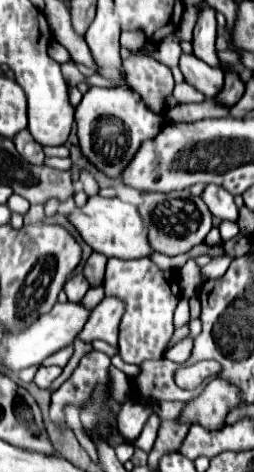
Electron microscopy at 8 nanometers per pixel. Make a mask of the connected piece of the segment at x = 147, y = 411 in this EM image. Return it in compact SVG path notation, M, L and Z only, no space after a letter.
M128 400L122 406L124 408L118 416L118 430L134 442L138 438L140 430L144 428L144 424L148 422L148 418L152 416L152 408L150 408L150 404L142 404L142 402L134 402L134 400Z

